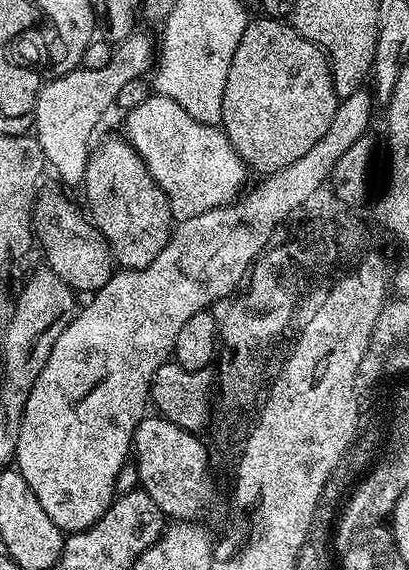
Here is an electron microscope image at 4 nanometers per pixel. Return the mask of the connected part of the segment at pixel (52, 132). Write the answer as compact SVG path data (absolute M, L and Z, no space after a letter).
M136 30L114 45L109 63L101 66L101 70L89 70L80 66L71 72L56 75L56 80L48 84L46 81L40 87L35 99L33 135L39 141L50 171L59 175L60 185L82 185L87 157L92 149L91 131L95 128L95 120L101 119L107 107L110 109L114 105L125 82L146 77L156 60L156 41L150 40L142 30Z

